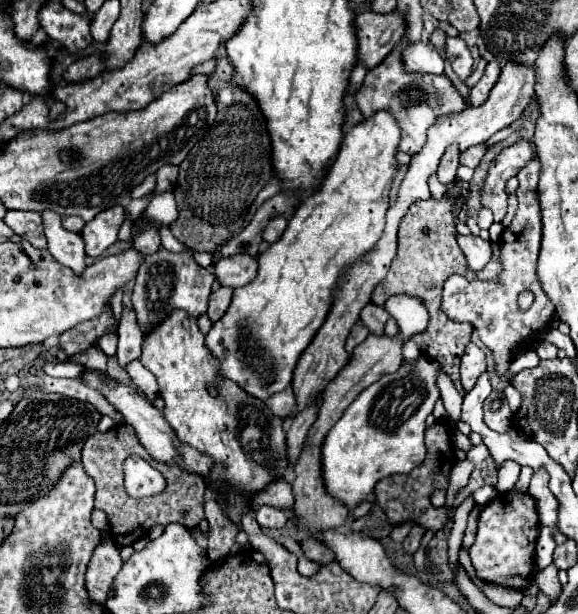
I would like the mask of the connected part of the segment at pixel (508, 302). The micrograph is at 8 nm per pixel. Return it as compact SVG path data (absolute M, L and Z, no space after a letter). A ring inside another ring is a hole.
M537 157L533 159L533 163L529 163L529 167L523 167L519 171L517 179L519 179L519 189L517 189L519 207L511 225L505 227L501 233L501 273L497 281L481 281L481 279L467 281L461 275L451 275L445 281L443 303L441 303L441 311L449 319L469 321L477 329L481 341L493 353L497 375L507 373L513 361L511 351L515 347L527 349L531 341L539 341L541 333L549 327L551 319L555 317L555 307L543 293L535 275L539 247L541 247L541 209L537 201L537 181L539 181ZM521 291L531 291L535 295L535 301L527 311L521 311L517 305L517 297Z

